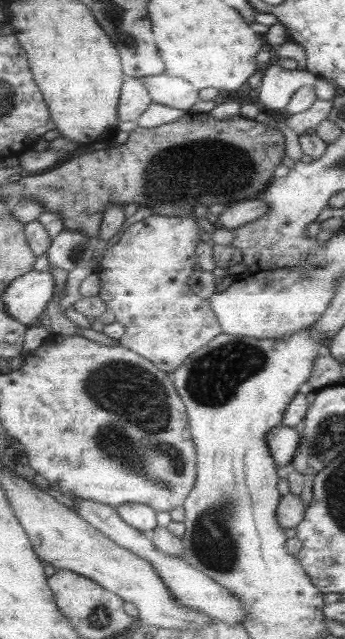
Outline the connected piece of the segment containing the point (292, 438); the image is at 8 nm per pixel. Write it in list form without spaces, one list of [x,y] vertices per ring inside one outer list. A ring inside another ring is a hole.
[[[284,426],[273,427],[273,430],[267,432],[265,436],[265,445],[267,451],[273,458],[274,465],[283,467],[288,465],[295,452],[297,452],[297,444],[299,444],[299,435],[297,428],[289,428]]]

